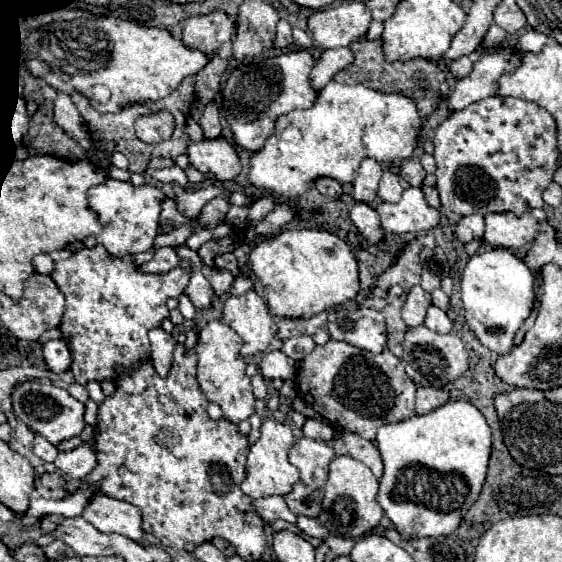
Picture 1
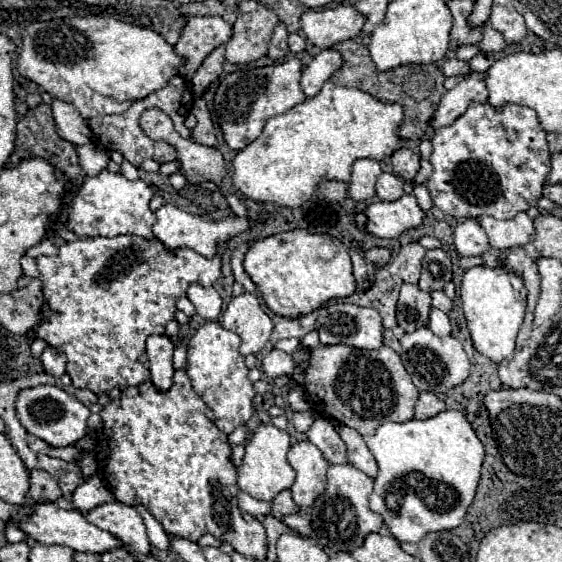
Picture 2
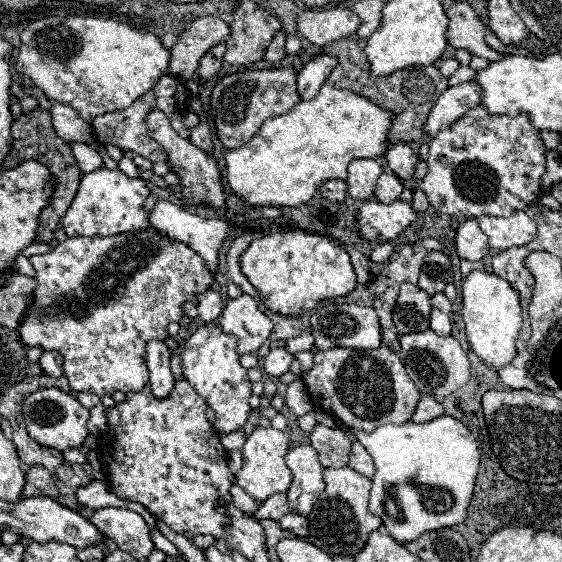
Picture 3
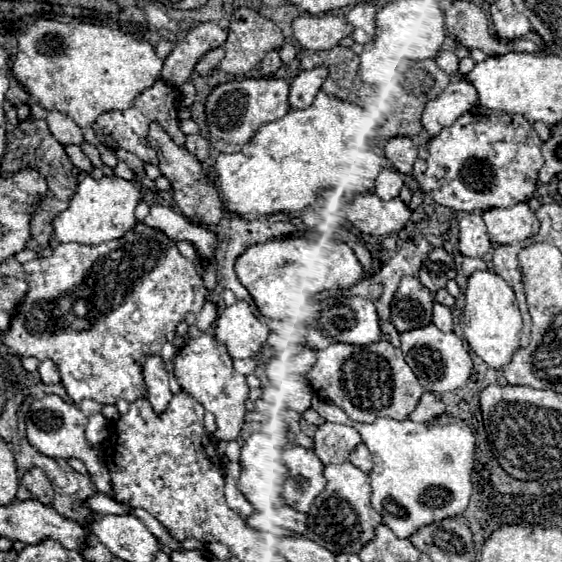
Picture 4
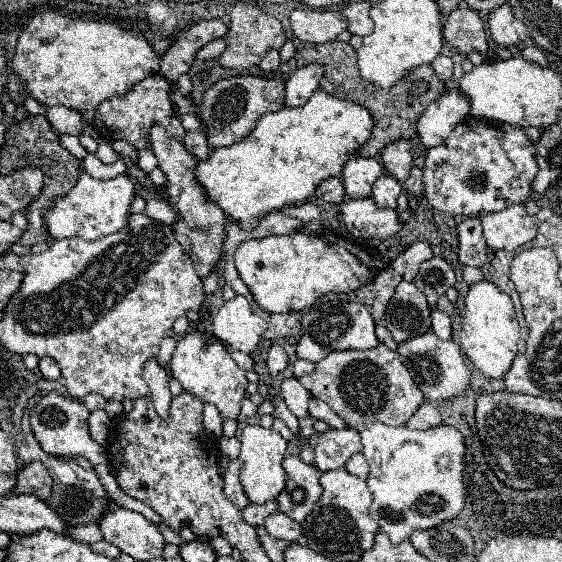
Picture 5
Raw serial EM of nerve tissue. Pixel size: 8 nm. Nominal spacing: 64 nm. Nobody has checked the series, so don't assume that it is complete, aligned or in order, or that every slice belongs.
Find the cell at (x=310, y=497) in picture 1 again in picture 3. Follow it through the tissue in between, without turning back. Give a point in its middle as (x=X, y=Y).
(x=274, y=509)

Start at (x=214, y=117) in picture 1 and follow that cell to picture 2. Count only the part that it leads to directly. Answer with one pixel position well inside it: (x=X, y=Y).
(x=205, y=133)

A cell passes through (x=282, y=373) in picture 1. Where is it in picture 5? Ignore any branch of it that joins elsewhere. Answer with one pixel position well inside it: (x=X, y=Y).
(x=277, y=358)

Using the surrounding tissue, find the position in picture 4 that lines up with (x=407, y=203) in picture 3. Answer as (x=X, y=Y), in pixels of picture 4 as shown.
(x=409, y=197)

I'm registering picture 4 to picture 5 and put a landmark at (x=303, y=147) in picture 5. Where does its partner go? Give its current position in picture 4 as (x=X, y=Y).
(x=301, y=153)

